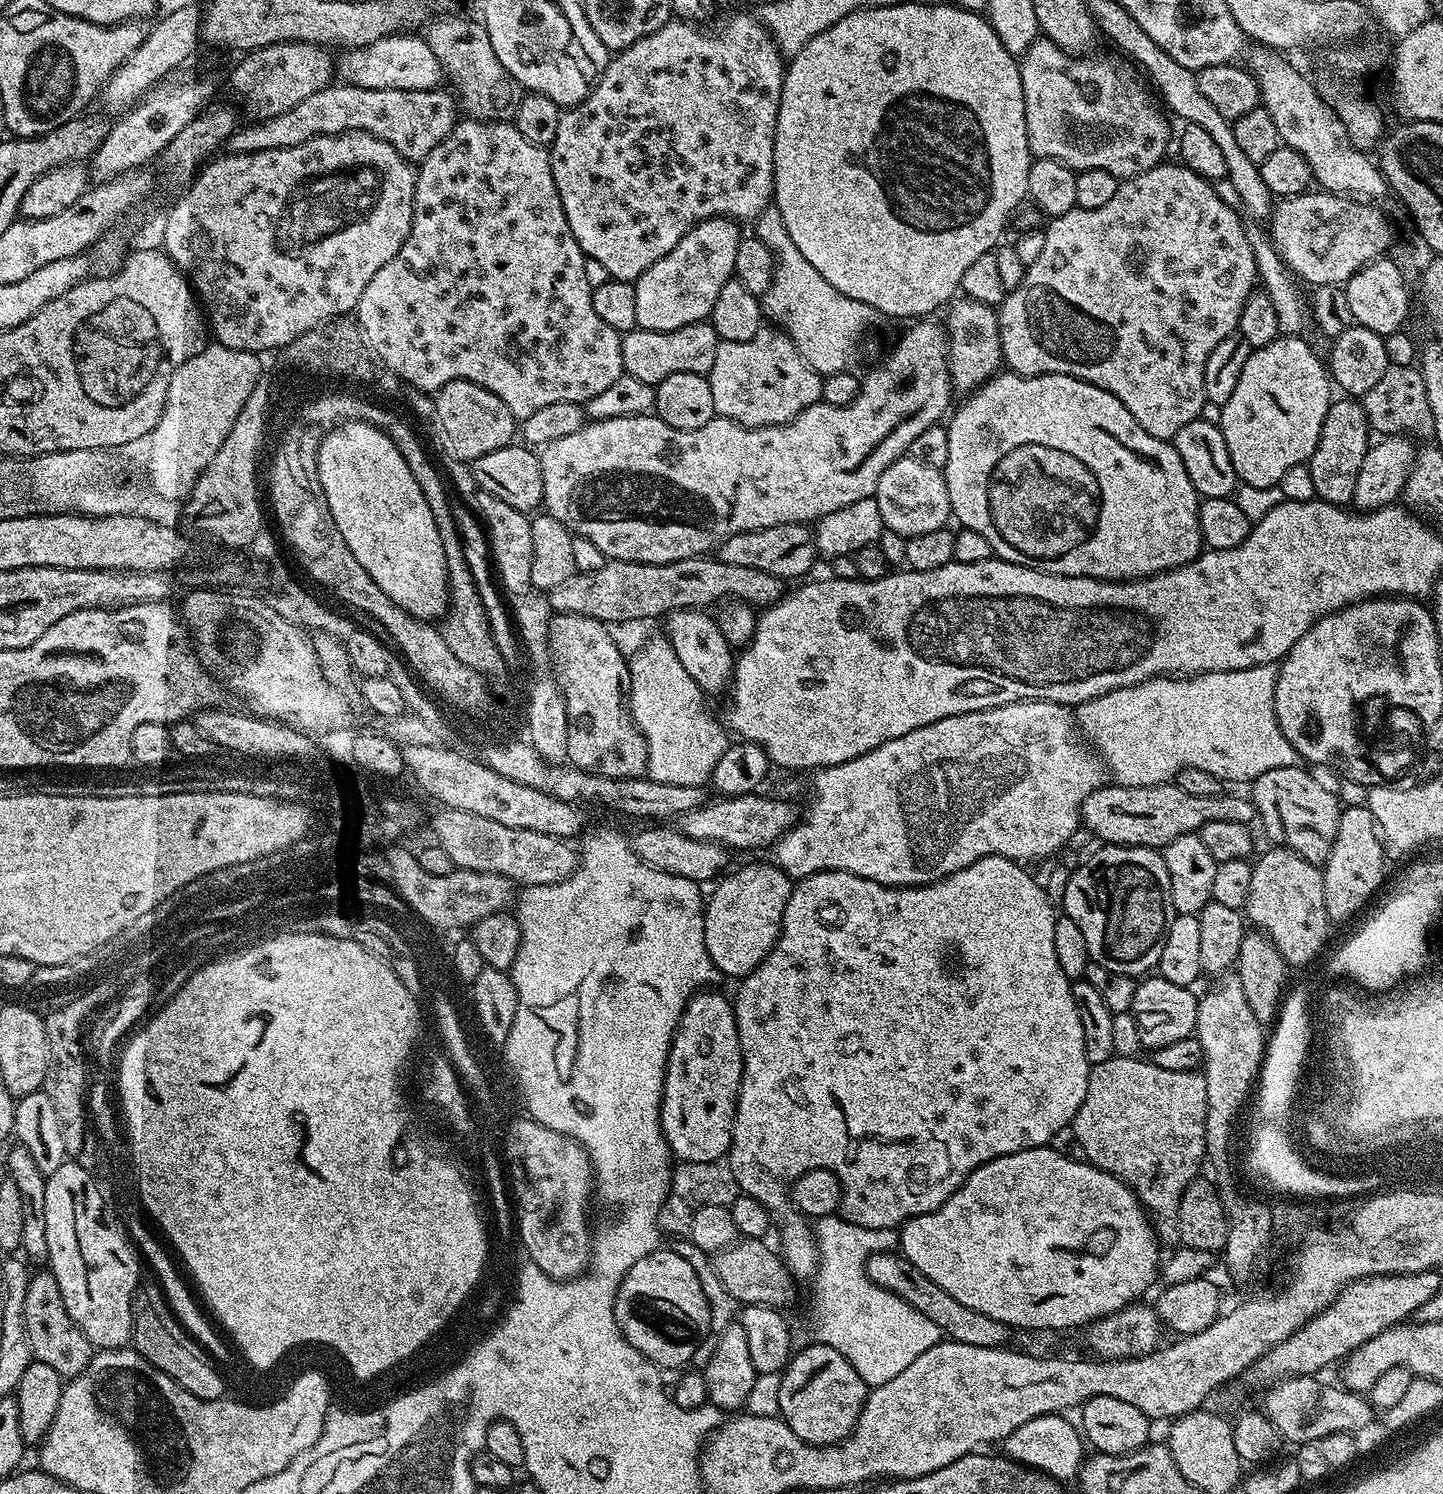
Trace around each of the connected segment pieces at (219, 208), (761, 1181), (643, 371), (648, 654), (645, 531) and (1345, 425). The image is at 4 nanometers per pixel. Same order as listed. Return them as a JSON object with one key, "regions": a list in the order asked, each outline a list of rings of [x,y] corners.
{"regions":[[[[349,130],[336,136],[315,136],[298,146],[286,146],[282,150],[217,155],[197,171],[194,179],[185,188],[188,189],[177,198],[176,205],[170,210],[167,209],[163,251],[167,252],[177,268],[188,277],[192,291],[206,317],[207,327],[211,335],[212,332],[216,335],[215,343],[230,350],[259,354],[271,348],[283,348],[319,324],[336,316],[351,313],[355,309],[362,298],[362,290],[370,286],[370,278],[374,278],[374,274],[378,274],[378,270],[382,270],[382,266],[386,266],[386,262],[390,262],[390,258],[394,258],[398,250],[402,250],[402,242],[406,242],[410,234],[416,168],[407,158],[400,156],[398,150],[390,146],[390,142],[383,141],[372,133]]],[[[987,856],[978,858],[978,862],[966,866],[938,882],[923,884],[917,888],[891,888],[885,884],[874,882],[870,878],[862,878],[858,874],[849,872],[810,874],[793,887],[790,898],[786,902],[786,910],[780,923],[780,937],[776,940],[776,945],[749,976],[743,977],[739,981],[740,989],[737,990],[736,996],[734,995],[738,1038],[744,1059],[744,1077],[740,1083],[740,1101],[736,1103],[736,1121],[732,1123],[732,1144],[728,1147],[727,1158],[731,1169],[734,1170],[734,1178],[737,1179],[739,1191],[743,1195],[758,1198],[758,1202],[762,1202],[762,1206],[766,1206],[769,1210],[777,1210],[776,1208],[782,1207],[784,1203],[786,1205],[789,1203],[792,1185],[799,1176],[810,1170],[821,1168],[830,1170],[840,1180],[842,1186],[840,1206],[844,1219],[867,1228],[899,1229],[906,1221],[913,1220],[915,1216],[930,1214],[934,1210],[938,1210],[963,1186],[966,1177],[978,1166],[990,1162],[996,1156],[1014,1154],[1021,1152],[1024,1148],[1045,1147],[1063,1128],[1065,1131],[1071,1125],[1072,1120],[1078,1114],[1078,1106],[1082,1106],[1082,1098],[1086,1098],[1090,1067],[1084,1053],[1082,1018],[1078,1018],[1078,1006],[1074,1006],[1073,981],[1068,979],[1062,966],[1058,966],[1058,954],[1054,954],[1054,926],[1058,915],[1057,909],[1052,909],[1052,904],[1048,901],[1043,886],[1024,868],[1027,867],[1023,863],[1007,860],[1005,856]]],[[[711,322],[682,326],[669,332],[637,327],[633,332],[623,333],[620,338],[624,371],[653,386],[670,378],[670,374],[707,376],[708,371],[714,366],[714,354],[718,354],[720,341]]],[[[663,635],[656,636],[641,652],[630,656],[630,671],[632,674],[632,690],[630,703],[632,717],[640,728],[640,733],[646,738],[648,747],[647,779],[654,782],[670,782],[673,786],[704,786],[711,781],[714,766],[718,766],[718,758],[722,758],[730,743],[729,733],[725,725],[720,724],[704,709],[705,693],[682,670],[682,662],[674,654]]],[[[924,318],[913,323],[916,325],[893,346],[892,353],[885,358],[884,364],[870,369],[868,377],[863,377],[860,393],[858,398],[854,398],[854,402],[846,406],[830,406],[823,402],[812,404],[785,424],[747,428],[730,418],[715,415],[710,422],[706,422],[706,426],[698,426],[698,430],[687,432],[662,422],[655,414],[610,417],[608,420],[586,422],[574,434],[567,434],[566,438],[544,445],[539,453],[544,491],[543,507],[547,515],[558,518],[558,522],[562,522],[562,526],[569,528],[572,533],[594,542],[594,546],[598,546],[598,550],[602,550],[608,560],[629,560],[635,564],[665,564],[711,553],[719,549],[723,540],[734,534],[753,532],[779,524],[808,524],[826,514],[834,514],[834,510],[848,508],[854,502],[871,500],[876,495],[878,478],[882,478],[884,471],[907,453],[908,447],[914,442],[914,438],[918,438],[918,434],[922,434],[922,430],[930,430],[930,426],[945,419],[949,411],[948,403],[951,402],[952,396],[954,397],[952,379],[948,373],[948,334],[943,323],[935,324],[934,321],[932,318]]],[[[1356,398],[1333,399],[1322,422],[1322,434],[1318,438],[1318,446],[1307,462],[1310,474],[1314,477],[1317,500],[1341,506],[1352,504],[1354,482],[1358,482],[1358,470],[1362,470],[1362,458],[1366,458],[1370,447],[1368,434],[1370,435],[1370,427],[1363,403]]]]}

